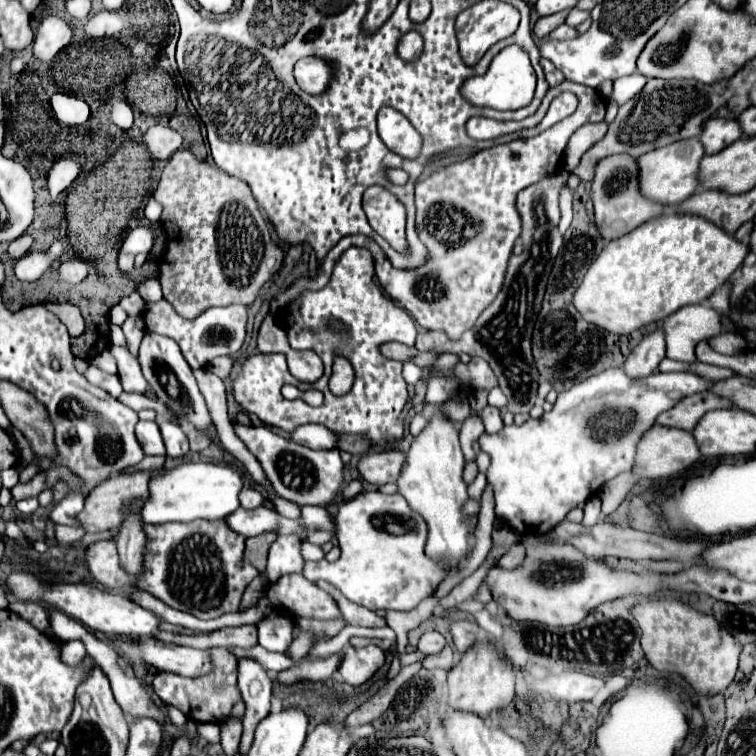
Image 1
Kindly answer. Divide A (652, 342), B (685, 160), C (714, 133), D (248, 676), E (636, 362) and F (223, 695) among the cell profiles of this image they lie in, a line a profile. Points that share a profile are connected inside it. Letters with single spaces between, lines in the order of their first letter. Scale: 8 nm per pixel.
A E
B
C
D
F

